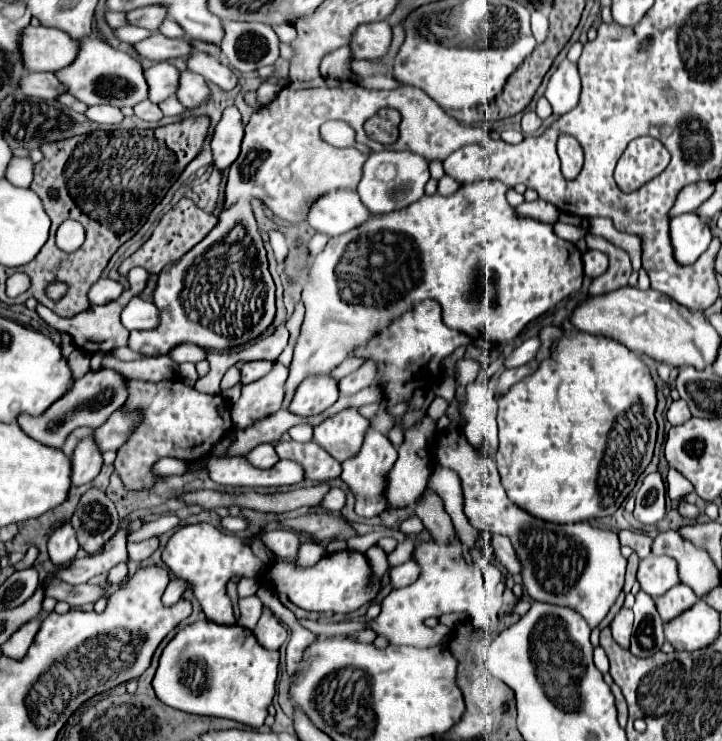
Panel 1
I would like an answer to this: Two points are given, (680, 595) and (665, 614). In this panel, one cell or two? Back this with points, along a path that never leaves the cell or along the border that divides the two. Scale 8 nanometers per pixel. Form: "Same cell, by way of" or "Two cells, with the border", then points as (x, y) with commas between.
Same cell, by way of (676, 605)

